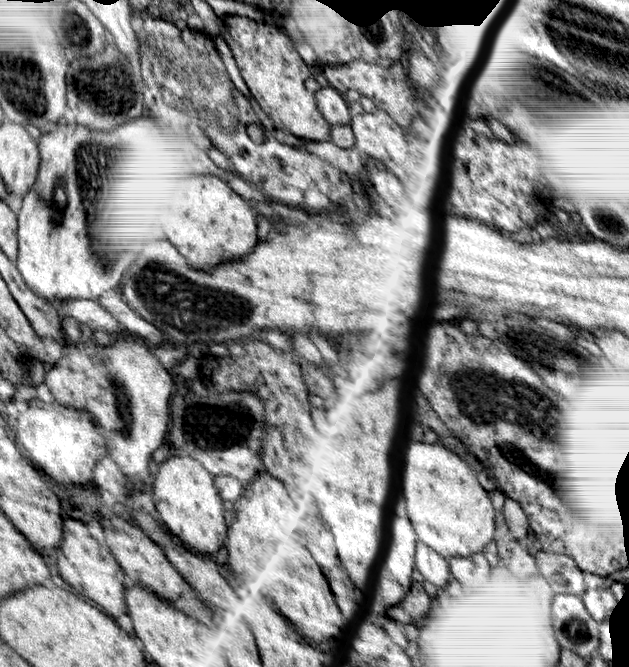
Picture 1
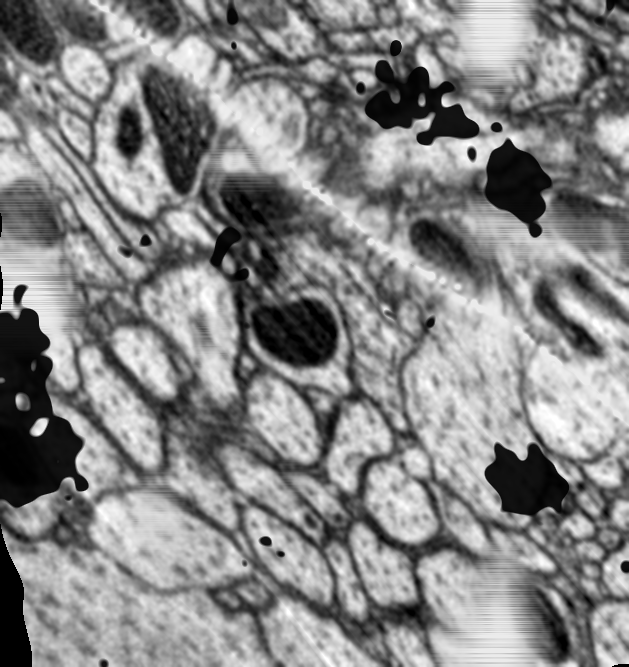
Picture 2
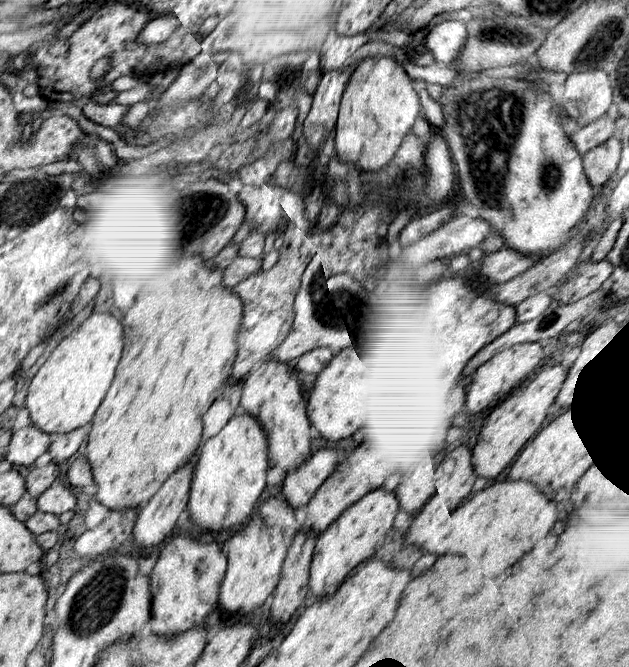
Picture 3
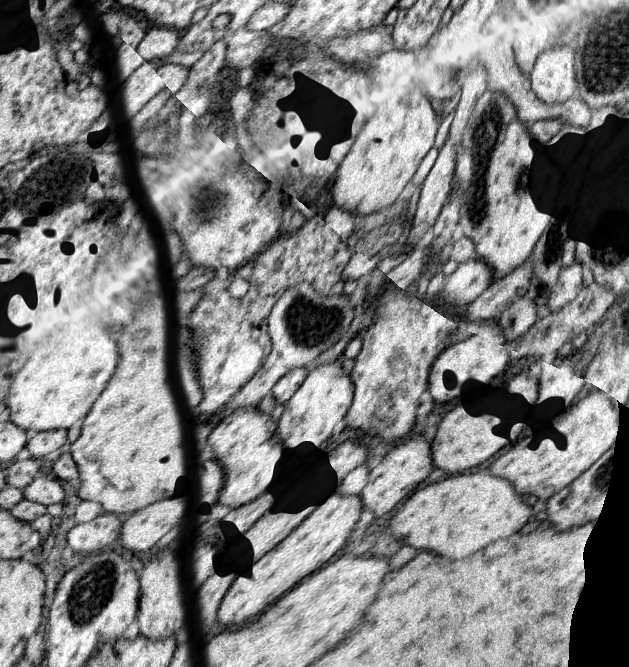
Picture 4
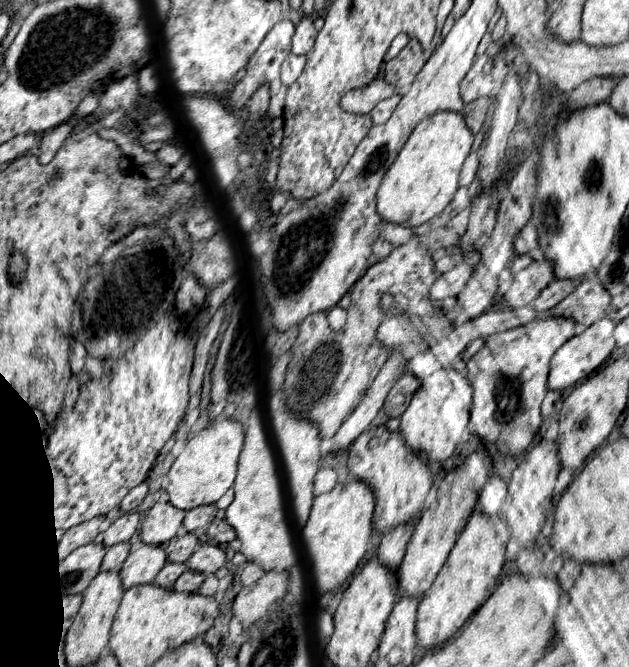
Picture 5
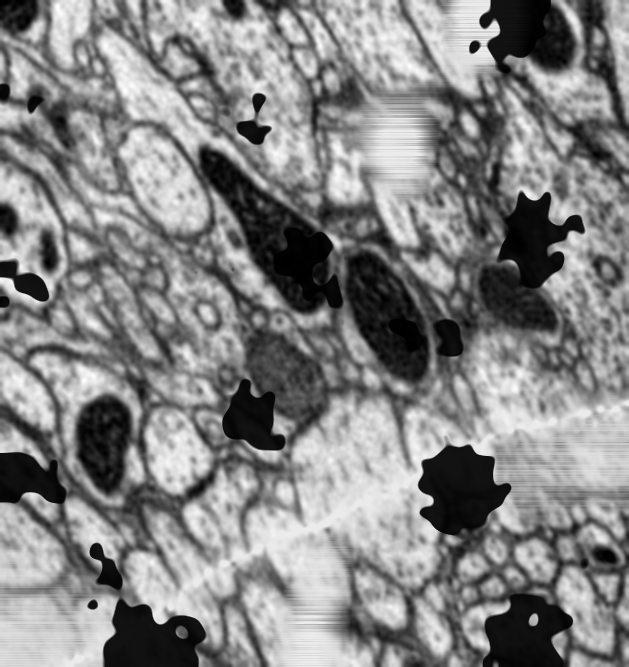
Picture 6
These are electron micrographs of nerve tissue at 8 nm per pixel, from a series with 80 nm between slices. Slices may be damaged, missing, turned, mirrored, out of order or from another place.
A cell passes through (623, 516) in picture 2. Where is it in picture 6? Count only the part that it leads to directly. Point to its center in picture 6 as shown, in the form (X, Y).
(537, 558)

